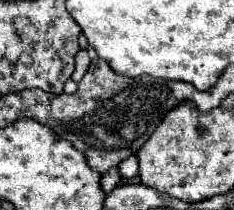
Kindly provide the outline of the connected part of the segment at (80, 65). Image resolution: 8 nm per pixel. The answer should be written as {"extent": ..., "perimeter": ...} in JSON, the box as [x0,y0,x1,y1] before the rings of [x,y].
{"extent":[72,50,90,82],"perimeter":[[[80,50],[80,54],[76,56],[76,70],[74,70],[74,74],[72,74],[72,80],[74,80],[74,82],[80,82],[82,76],[86,74],[88,66],[90,66],[88,52],[86,52],[86,50]]]}

